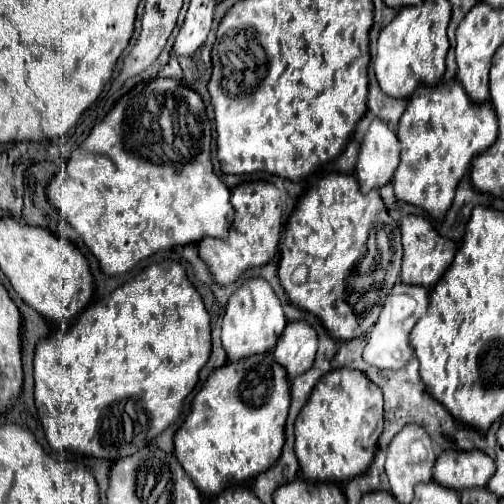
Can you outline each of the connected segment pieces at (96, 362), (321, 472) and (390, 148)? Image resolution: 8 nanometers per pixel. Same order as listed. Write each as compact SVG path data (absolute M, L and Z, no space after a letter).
M164 261L164 263L156 263L148 269L144 269L136 279L118 287L108 297L104 297L96 303L90 303L78 315L74 323L71 323L66 332L59 330L50 337L38 341L36 355L34 355L34 381L36 381L34 399L36 399L36 409L40 415L40 423L44 427L44 433L48 437L48 443L56 451L67 450L90 455L90 457L108 459L108 461L136 453L138 449L148 445L154 437L158 437L172 421L178 419L178 415L182 411L182 401L198 383L198 371L204 367L204 363L210 357L210 347L212 347L212 343L210 343L210 317L204 309L200 293L188 281L186 269L178 261Z
M336 369L314 385L294 423L294 451L306 481L344 483L362 475L370 465L382 433L382 389L364 373Z
M374 119L364 135L356 163L356 177L362 193L390 183L398 163L400 145L396 133L382 119Z

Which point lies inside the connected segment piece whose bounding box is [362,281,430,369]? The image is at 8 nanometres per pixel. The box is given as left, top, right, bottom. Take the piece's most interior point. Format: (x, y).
(386, 348)

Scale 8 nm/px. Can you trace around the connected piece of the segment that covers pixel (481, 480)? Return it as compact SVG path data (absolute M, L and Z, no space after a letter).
M480 449L442 451L436 459L432 477L438 485L456 491L468 487L484 487L494 473L494 459Z

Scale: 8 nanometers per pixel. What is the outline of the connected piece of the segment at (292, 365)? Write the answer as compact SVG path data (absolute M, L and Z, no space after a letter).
M292 321L286 325L282 337L274 347L274 359L286 369L288 377L294 379L306 373L318 349L318 335L306 321Z

